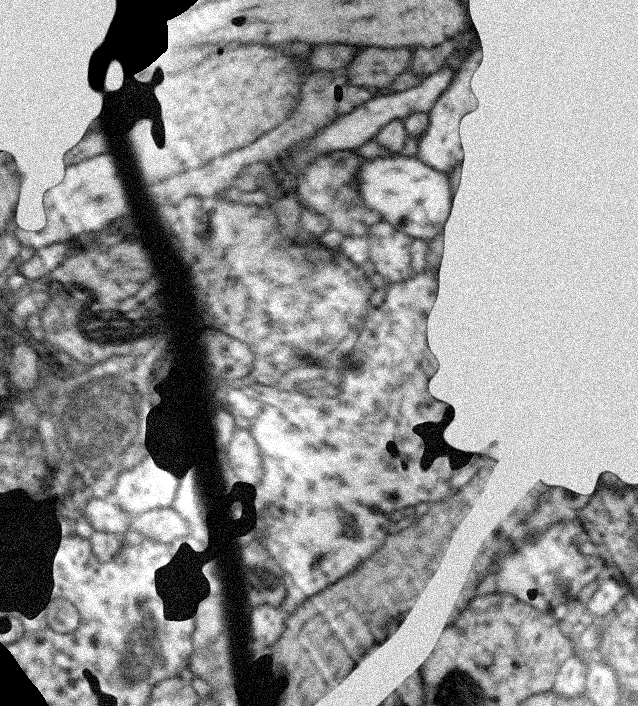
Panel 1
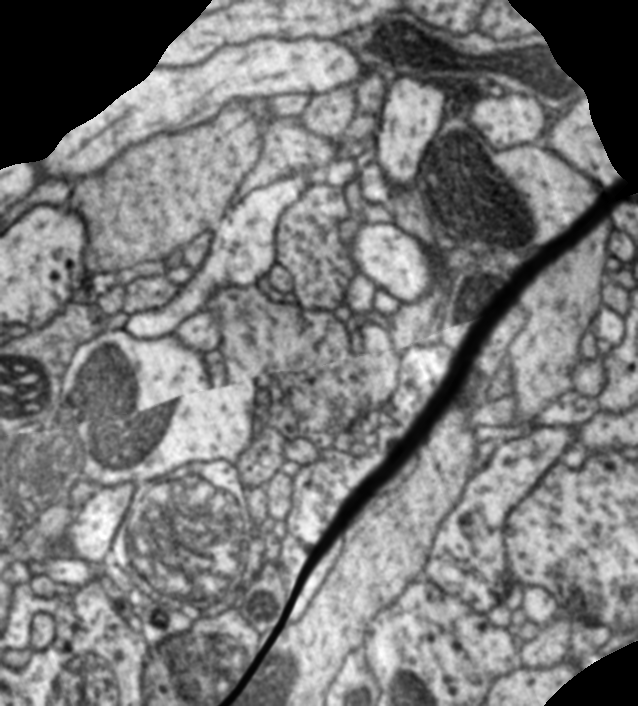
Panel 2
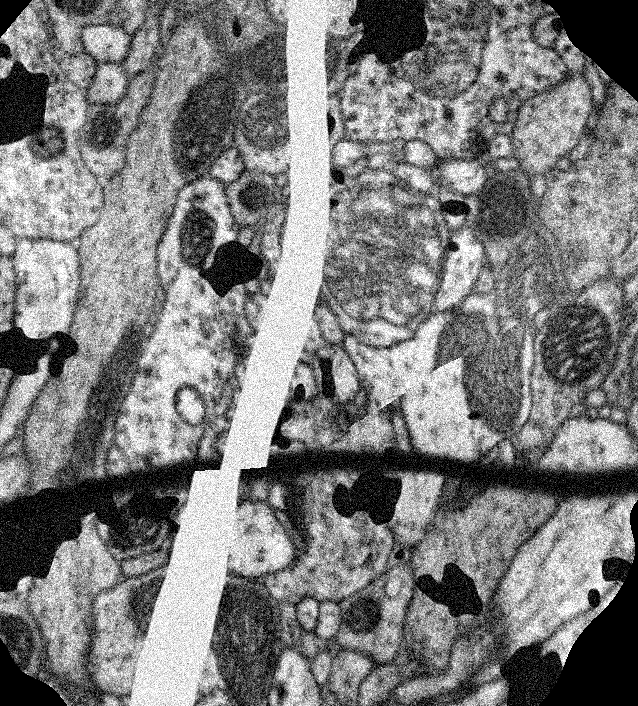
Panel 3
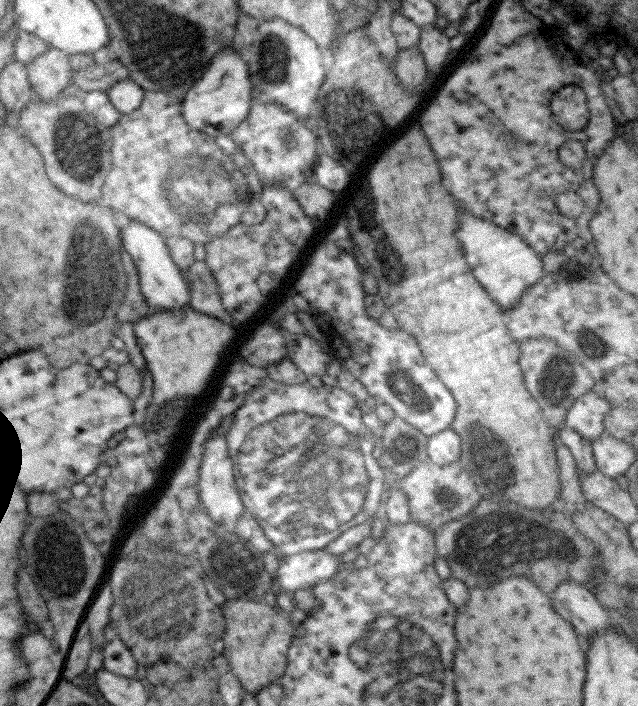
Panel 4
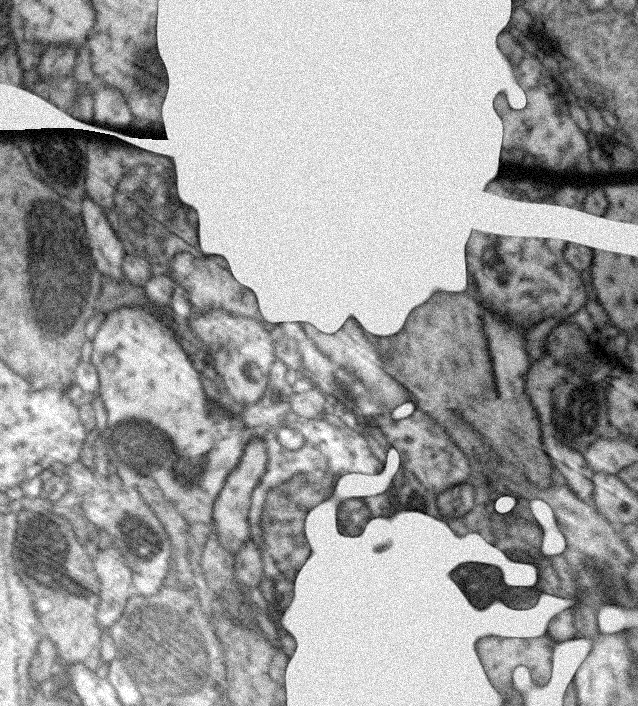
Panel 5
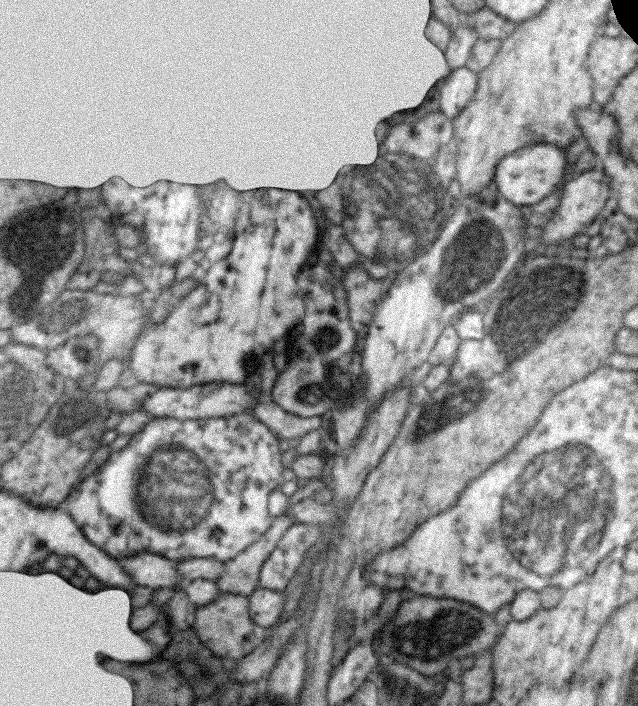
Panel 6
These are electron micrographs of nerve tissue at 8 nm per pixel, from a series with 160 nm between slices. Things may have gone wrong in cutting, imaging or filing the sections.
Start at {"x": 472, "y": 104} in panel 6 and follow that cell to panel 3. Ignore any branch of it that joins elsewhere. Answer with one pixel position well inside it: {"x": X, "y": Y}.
{"x": 231, "y": 632}

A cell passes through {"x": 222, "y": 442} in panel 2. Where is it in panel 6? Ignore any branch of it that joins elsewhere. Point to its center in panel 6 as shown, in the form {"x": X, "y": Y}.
{"x": 268, "y": 286}

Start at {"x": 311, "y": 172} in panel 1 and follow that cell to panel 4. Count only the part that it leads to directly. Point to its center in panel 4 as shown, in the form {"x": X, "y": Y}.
{"x": 145, "y": 142}

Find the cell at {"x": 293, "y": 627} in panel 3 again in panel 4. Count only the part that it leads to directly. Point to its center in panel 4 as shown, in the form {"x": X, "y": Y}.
{"x": 98, "y": 78}

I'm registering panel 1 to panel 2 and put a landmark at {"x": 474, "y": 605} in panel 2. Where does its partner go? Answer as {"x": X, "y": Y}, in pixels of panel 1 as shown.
{"x": 536, "y": 615}

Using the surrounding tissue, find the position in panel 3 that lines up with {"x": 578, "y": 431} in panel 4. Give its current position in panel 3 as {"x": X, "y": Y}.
{"x": 111, "y": 90}

